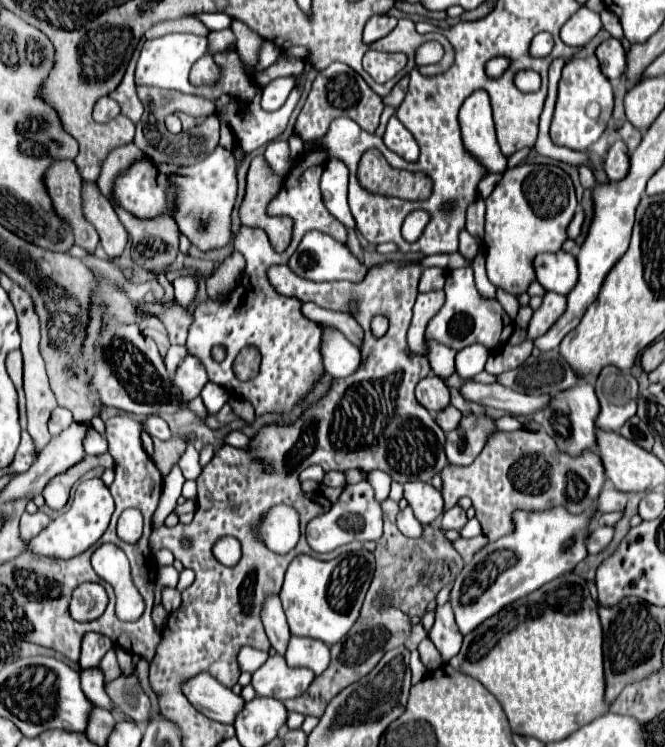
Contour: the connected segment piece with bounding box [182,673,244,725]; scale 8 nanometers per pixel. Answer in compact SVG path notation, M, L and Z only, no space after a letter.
M198 673L198 677L186 681L182 685L184 695L188 701L204 713L208 719L218 723L234 723L236 715L240 713L240 707L244 707L244 699L232 689L218 683L208 673Z

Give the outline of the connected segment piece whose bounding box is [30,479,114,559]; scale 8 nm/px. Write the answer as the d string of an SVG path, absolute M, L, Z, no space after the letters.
M102 479L82 481L80 487L76 489L76 503L72 503L70 511L66 511L66 515L56 517L38 537L34 537L30 543L30 549L40 555L70 559L86 551L90 545L94 545L102 537L102 533L108 529L112 513L114 513L114 501L104 481Z

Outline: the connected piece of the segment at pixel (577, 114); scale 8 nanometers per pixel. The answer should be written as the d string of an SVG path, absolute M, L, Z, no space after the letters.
M596 57L570 59L562 69L562 79L558 87L558 101L550 127L552 141L560 147L586 151L606 131L606 125L612 115L612 107L614 107L614 91L610 81L600 73L600 65Z

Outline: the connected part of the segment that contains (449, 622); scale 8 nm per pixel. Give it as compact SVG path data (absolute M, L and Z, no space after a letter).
M450 603L436 609L436 623L434 623L432 631L430 631L430 639L434 641L436 649L440 651L444 663L448 663L460 651L462 635L460 635L458 627L456 627Z

